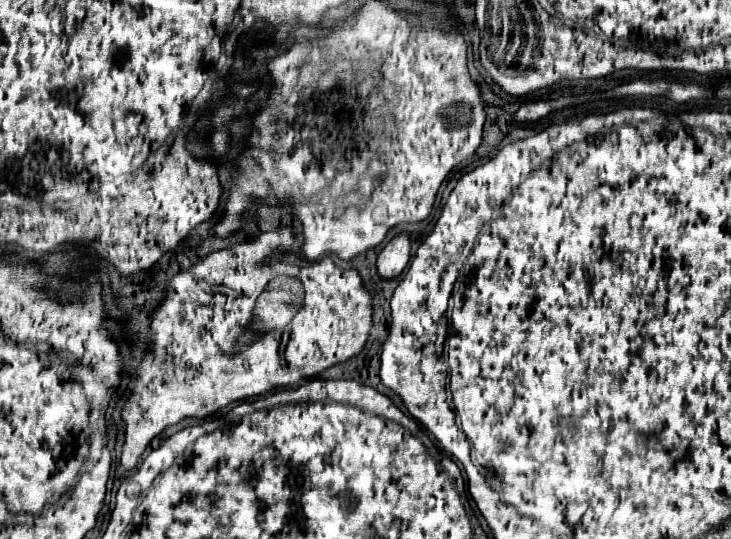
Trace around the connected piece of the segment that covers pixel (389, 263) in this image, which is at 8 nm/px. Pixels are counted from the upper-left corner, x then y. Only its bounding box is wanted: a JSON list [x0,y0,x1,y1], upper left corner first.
[377,233,409,279]

